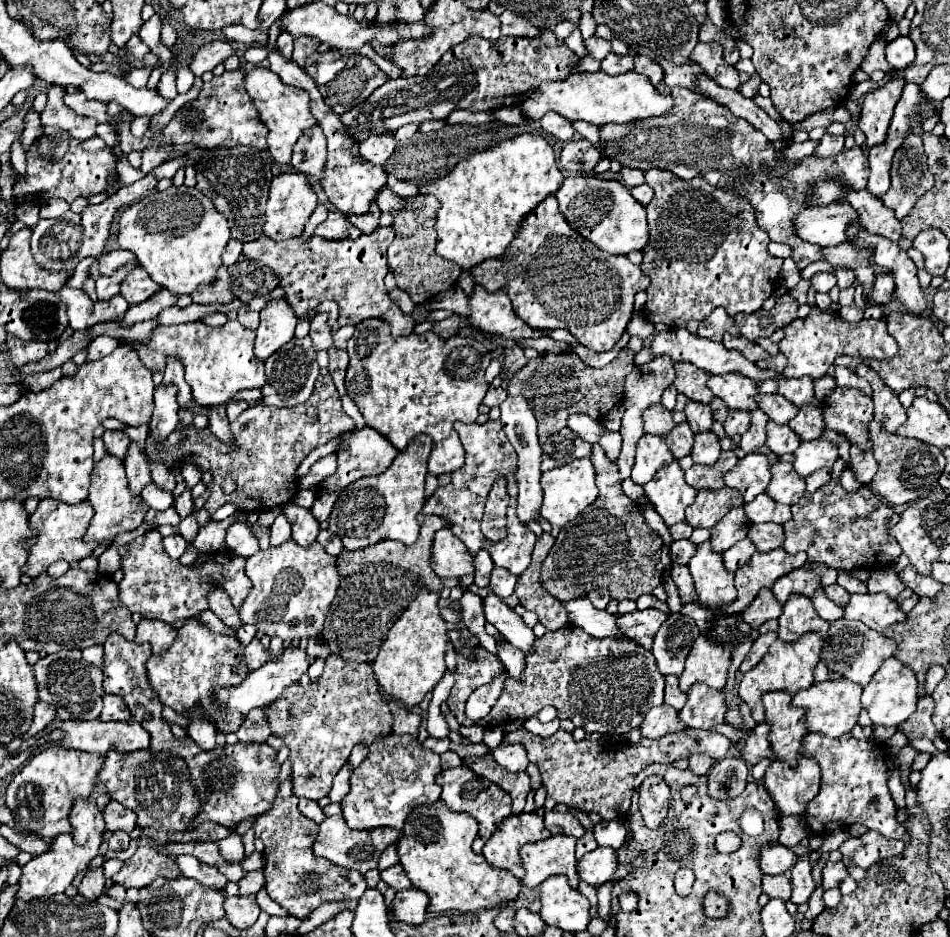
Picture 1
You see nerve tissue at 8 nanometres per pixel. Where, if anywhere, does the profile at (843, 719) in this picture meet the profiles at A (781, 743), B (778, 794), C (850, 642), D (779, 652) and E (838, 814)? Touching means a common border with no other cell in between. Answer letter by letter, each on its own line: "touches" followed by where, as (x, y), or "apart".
A: touches (803, 709)
B: apart
C: touches (853, 681)
D: touches (804, 689)
E: touches (828, 735)

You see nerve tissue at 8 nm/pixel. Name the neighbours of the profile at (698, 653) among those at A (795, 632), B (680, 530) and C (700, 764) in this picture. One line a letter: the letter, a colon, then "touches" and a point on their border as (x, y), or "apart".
A: apart
B: apart
C: apart

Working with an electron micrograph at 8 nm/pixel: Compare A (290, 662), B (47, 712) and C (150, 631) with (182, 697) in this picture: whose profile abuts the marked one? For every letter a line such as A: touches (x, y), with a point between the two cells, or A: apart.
A: touches (226, 705)
B: apart
C: touches (170, 645)

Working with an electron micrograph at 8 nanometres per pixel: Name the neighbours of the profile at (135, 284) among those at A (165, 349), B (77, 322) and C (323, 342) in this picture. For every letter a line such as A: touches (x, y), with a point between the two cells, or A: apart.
A: apart
B: touches (124, 298)
C: apart

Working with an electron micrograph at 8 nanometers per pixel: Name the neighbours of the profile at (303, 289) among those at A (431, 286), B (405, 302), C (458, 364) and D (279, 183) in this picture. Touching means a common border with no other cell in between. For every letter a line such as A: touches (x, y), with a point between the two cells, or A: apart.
A: touches (388, 247)
B: touches (398, 305)
C: touches (388, 326)
D: touches (279, 240)

